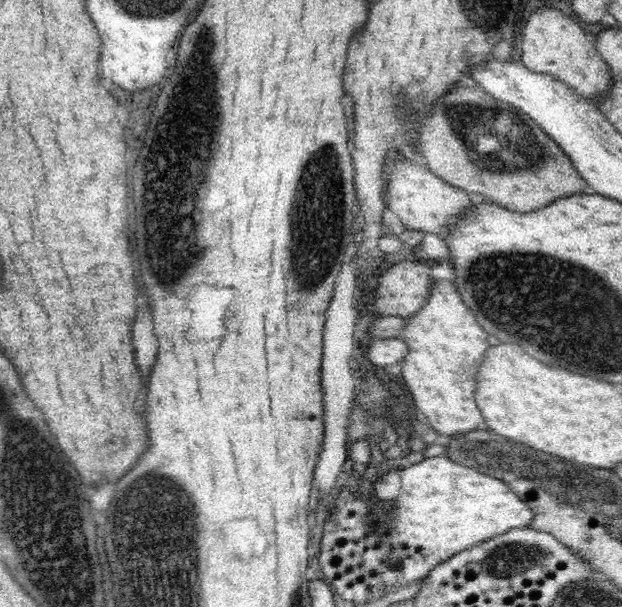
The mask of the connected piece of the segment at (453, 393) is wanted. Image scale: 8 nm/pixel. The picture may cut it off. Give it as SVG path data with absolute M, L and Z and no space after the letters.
M439 279L434 281L429 289L428 302L412 316L405 318L406 322L399 338L408 346L408 354L399 362L398 378L410 390L419 415L426 420L430 428L436 430L440 435L462 436L466 432L472 432L471 430L480 429L476 426L485 422L481 410L474 400L474 391L477 368L485 357L490 342L488 342L488 334L474 320L472 310L464 304L462 295L458 293L454 284Z

